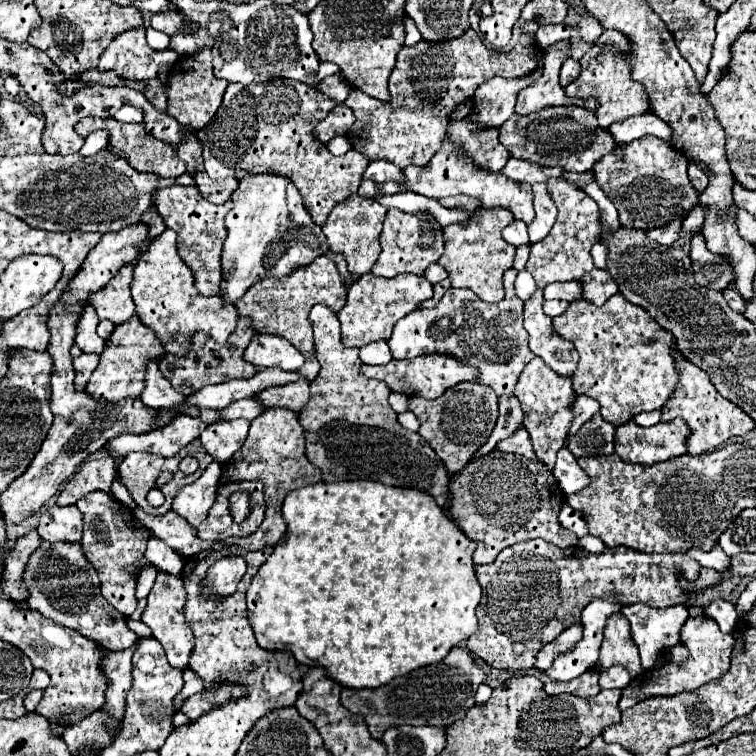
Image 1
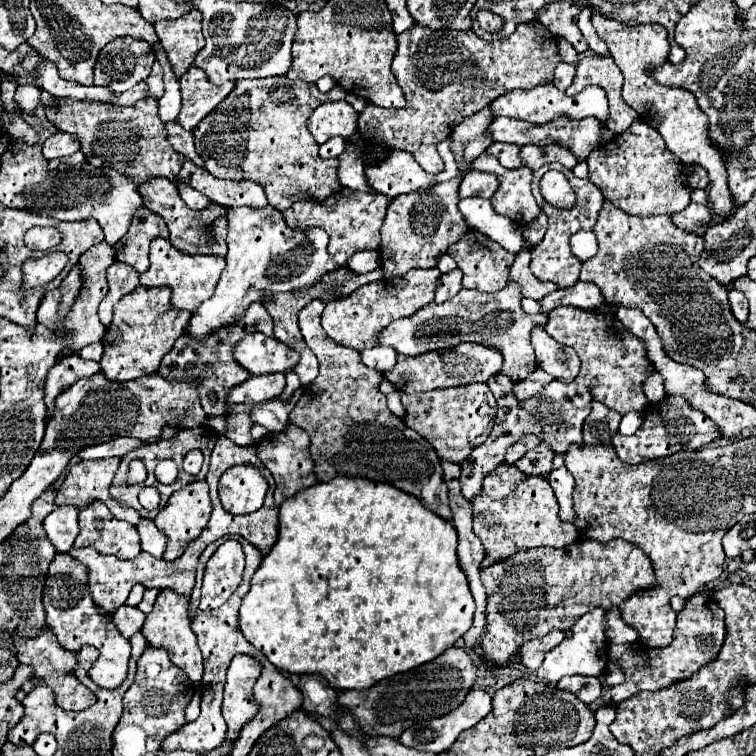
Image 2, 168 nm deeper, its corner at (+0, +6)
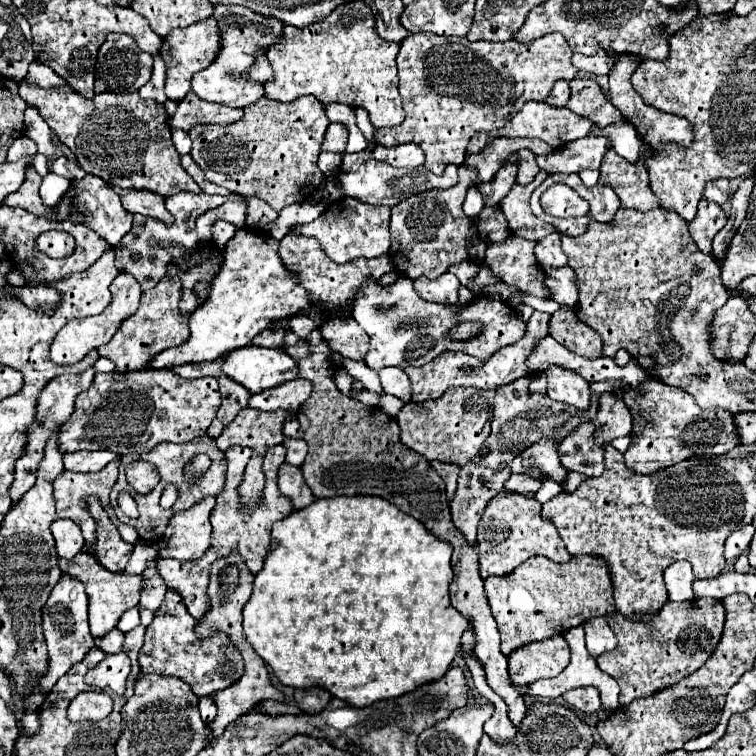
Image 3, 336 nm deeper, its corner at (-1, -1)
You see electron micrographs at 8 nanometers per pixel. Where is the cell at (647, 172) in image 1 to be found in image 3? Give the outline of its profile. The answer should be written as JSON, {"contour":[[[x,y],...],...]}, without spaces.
{"contour":[[[641,143],[641,155],[639,161],[623,161],[613,151],[607,151],[603,157],[603,165],[599,167],[601,177],[599,183],[611,185],[613,191],[617,193],[621,207],[623,209],[635,209],[635,211],[653,211],[659,209],[659,199],[655,197],[651,183],[649,183],[649,173],[647,173],[647,163],[651,157],[655,157],[655,151],[647,147],[647,143]]]}

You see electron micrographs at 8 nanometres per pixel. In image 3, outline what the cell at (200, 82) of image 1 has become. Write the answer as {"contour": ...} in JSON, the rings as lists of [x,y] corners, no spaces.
{"contour":[[[189,91],[185,95],[185,99],[179,101],[177,113],[171,117],[171,125],[187,131],[187,129],[193,129],[195,125],[203,125],[203,123],[229,125],[229,123],[237,121],[239,117],[243,117],[243,109],[231,109],[227,105],[207,103]]]}

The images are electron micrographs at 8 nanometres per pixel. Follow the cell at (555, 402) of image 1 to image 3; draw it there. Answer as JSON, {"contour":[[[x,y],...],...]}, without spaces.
{"contour":[[[511,475],[507,479],[507,483],[505,483],[507,491],[521,493],[525,497],[535,497],[535,493],[539,491],[539,487],[541,487],[541,479],[527,477],[527,475]]]}

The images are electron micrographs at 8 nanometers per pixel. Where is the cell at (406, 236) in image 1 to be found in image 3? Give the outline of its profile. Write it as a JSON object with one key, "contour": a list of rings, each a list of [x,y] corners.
{"contour":[[[461,163],[459,183],[455,187],[429,189],[391,207],[389,255],[399,275],[409,279],[417,279],[417,277],[437,279],[447,271],[447,267],[467,259],[467,241],[471,241],[471,233],[475,233],[475,241],[479,241],[475,221],[469,219],[461,209],[467,189],[475,185],[473,181],[475,181],[475,169]]]}

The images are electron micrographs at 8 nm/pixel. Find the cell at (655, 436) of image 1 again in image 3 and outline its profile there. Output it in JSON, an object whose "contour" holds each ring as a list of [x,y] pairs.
{"contour":[[[645,381],[639,391],[623,395],[633,415],[631,445],[625,451],[625,465],[639,475],[651,475],[679,461],[701,455],[723,455],[739,445],[733,415],[725,409],[701,409],[689,393],[661,381]]]}

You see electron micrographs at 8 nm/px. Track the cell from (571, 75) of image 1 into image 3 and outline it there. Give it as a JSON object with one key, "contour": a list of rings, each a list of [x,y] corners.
{"contour":[[[557,81],[551,89],[551,95],[547,97],[545,103],[555,105],[555,107],[565,107],[569,101],[569,81]]]}

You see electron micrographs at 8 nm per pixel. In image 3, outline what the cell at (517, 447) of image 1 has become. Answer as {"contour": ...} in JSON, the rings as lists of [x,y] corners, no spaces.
{"contour":[[[543,439],[513,459],[511,473],[527,473],[531,477],[541,477],[541,479],[551,477],[561,483],[567,475],[567,469],[561,465],[553,441]]]}

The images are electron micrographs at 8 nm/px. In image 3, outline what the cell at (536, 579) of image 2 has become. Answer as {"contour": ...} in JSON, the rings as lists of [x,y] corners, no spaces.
{"contour":[[[579,555],[569,563],[553,563],[547,557],[531,557],[513,573],[485,579],[485,595],[499,625],[501,653],[509,655],[515,649],[565,633],[583,625],[591,617],[607,617],[615,611],[611,569],[603,557]]]}

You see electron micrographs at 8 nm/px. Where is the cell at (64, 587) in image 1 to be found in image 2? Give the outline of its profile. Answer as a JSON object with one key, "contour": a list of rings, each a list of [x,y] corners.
{"contour":[[[56,554],[54,562],[50,564],[46,576],[46,590],[44,590],[44,608],[46,608],[46,624],[58,638],[64,650],[78,650],[84,644],[92,644],[100,650],[96,664],[90,666],[90,678],[100,688],[116,688],[122,684],[128,672],[130,660],[130,642],[114,630],[110,616],[102,616],[94,610],[90,602],[90,586],[86,586],[86,570],[74,562],[68,554]]]}

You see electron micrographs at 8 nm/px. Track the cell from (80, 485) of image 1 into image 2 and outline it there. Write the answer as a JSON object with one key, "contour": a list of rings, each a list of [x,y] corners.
{"contour":[[[106,458],[106,460],[82,460],[82,462],[76,462],[70,466],[62,486],[58,488],[56,492],[56,506],[64,506],[64,504],[70,504],[74,508],[84,508],[84,506],[90,506],[92,502],[100,500],[108,506],[108,510],[118,518],[118,520],[126,520],[130,522],[132,526],[138,526],[140,522],[140,514],[136,510],[130,510],[130,508],[124,508],[124,506],[118,506],[118,502],[114,502],[114,498],[110,498],[108,494],[108,488],[110,488],[110,482],[118,470],[118,464],[120,460],[118,458]]]}

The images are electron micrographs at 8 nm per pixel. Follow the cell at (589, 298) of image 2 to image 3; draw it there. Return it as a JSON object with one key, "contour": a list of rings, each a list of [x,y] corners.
{"contour":[[[533,311],[531,319],[527,321],[527,333],[521,341],[507,345],[503,349],[499,349],[497,353],[493,353],[487,361],[479,361],[475,357],[469,359],[467,353],[463,351],[445,351],[441,353],[437,359],[433,359],[431,363],[423,365],[423,367],[411,367],[405,369],[405,373],[409,375],[411,381],[411,401],[423,403],[427,399],[439,399],[447,389],[451,387],[479,387],[479,389],[495,389],[499,385],[507,385],[519,377],[527,375],[527,367],[525,367],[525,359],[529,355],[529,351],[533,349],[533,345],[547,335],[547,327],[549,327],[549,313],[541,313],[541,311]]]}

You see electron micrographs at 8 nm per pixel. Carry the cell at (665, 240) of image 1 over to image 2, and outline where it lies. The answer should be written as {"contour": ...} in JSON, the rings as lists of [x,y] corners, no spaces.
{"contour":[[[692,190],[692,202],[688,204],[686,210],[674,214],[672,220],[676,226],[680,226],[684,230],[704,236],[704,232],[708,230],[708,226],[712,222],[712,216],[714,214],[710,208],[708,194],[704,190]]]}

